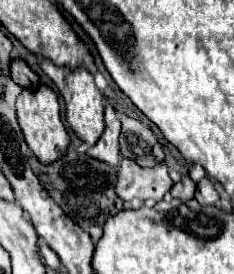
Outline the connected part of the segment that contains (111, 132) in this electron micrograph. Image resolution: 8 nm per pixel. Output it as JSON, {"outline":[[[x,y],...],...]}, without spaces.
{"outline":[[[107,107],[105,109],[105,131],[101,135],[101,139],[87,151],[89,157],[95,157],[111,167],[117,167],[119,161],[121,161],[121,155],[119,155],[119,129],[121,129],[121,123],[117,119],[117,113],[113,107]]]}

